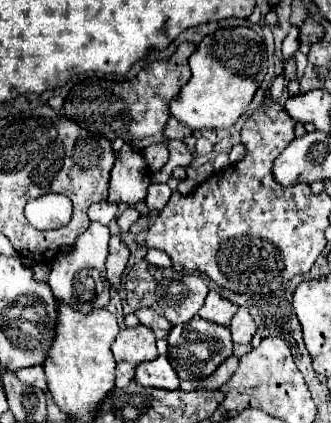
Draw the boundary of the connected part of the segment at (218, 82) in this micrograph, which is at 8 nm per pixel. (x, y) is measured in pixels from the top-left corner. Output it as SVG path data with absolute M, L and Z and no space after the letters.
M248 26L220 28L216 34L204 36L188 62L192 78L172 100L170 114L192 130L216 130L236 124L248 110L268 70L268 54L262 36Z

